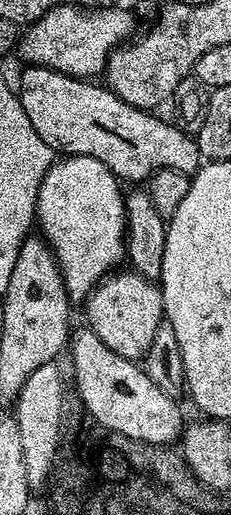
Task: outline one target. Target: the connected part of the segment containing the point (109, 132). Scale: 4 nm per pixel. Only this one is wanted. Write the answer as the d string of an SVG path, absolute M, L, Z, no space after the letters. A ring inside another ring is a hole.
M30 65L24 66L22 68L24 71L19 75L19 83L17 82L17 94L19 100L21 101L21 109L25 109L25 117L29 117L29 121L33 125L33 129L37 129L37 137L41 137L41 141L45 141L45 145L49 145L49 149L53 149L60 156L66 157L69 155L88 155L89 157L97 157L97 161L101 161L106 167L108 167L111 172L115 174L115 178L120 181L126 181L135 183L131 185L139 185L142 181L150 180L151 176L155 172L161 169L177 169L181 173L186 175L194 175L196 171L199 170L201 166L201 156L199 153L199 144L196 142L192 136L186 135L185 132L181 130L180 127L176 127L174 122L168 121L167 123L163 119L158 119L158 114L152 113L151 111L142 111L140 107L134 107L129 105L125 101L121 101L121 97L117 97L111 91L111 88L106 85L100 85L98 87L98 82L88 81L85 79L79 79L76 75L66 75L60 71L54 71L48 67L33 67Z

